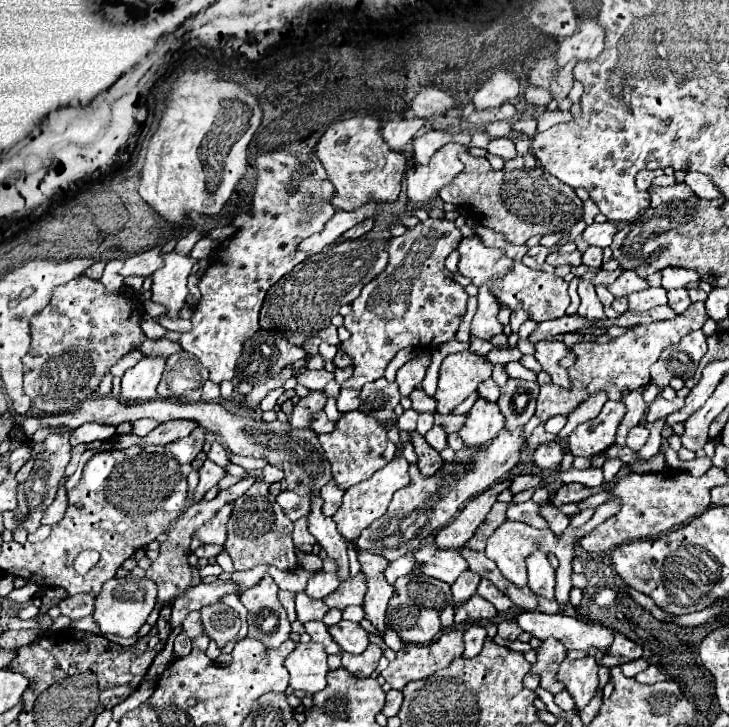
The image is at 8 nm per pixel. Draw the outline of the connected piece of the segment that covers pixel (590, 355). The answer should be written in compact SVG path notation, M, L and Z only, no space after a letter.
M703 302L691 304L683 314L675 320L663 320L653 324L641 324L631 332L607 342L607 344L575 344L571 352L575 352L577 362L569 368L571 388L559 388L555 384L545 384L537 396L535 416L541 422L547 422L551 416L569 416L581 402L585 402L595 392L605 392L611 400L623 400L625 390L637 390L649 384L649 368L659 360L663 348L677 344L683 336L693 330L703 328L707 322L707 312Z

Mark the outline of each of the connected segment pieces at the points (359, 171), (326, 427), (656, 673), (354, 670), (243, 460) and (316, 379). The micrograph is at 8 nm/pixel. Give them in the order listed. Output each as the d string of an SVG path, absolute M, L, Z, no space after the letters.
M355 116L349 120L335 122L333 126L327 128L323 138L317 144L317 156L327 170L329 182L335 186L333 194L333 204L337 210L355 210L361 208L363 204L377 200L377 202L395 202L399 192L401 192L401 178L405 172L405 156L401 152L393 152L387 142L381 138L381 122L375 116Z
M321 412L321 414L317 414L317 418L315 418L315 422L313 422L313 430L317 432L317 434L323 434L323 432L331 432L333 430L333 422L331 420L327 420L327 416L325 416L325 412Z
M651 664L647 670L639 672L639 674L635 676L635 680L637 680L637 682L643 682L643 684L655 684L655 682L667 680L667 676L665 676L665 674L663 674L655 664Z
M371 642L367 646L367 650L359 656L353 656L353 654L343 654L343 668L347 672L351 672L353 676L359 676L359 678L369 678L373 674L373 670L377 668L377 662L379 658L383 656L381 648Z
M232 454L229 460L233 464L241 466L247 473L249 471L262 470L268 462L263 459L256 459L253 457L242 457L239 455Z
M305 370L297 376L297 382L301 386L305 386L309 390L317 390L317 392L321 392L327 386L327 382L331 382L331 380L333 380L333 374L327 370Z

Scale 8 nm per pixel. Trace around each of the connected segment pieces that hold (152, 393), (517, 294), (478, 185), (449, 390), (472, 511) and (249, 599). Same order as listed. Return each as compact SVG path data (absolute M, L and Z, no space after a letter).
M145 356L133 368L129 368L121 380L121 396L125 402L143 402L157 398L157 384L165 368L163 358Z
M469 236L463 238L459 248L459 272L471 280L475 286L487 284L491 288L491 294L499 300L501 308L509 308L511 312L525 310L529 320L533 322L545 322L561 318L569 306L569 294L567 294L567 282L555 274L545 274L533 268L527 268L523 262L509 260L501 250L483 246L481 238Z
M463 154L465 170L451 180L451 184L443 186L439 196L443 202L451 202L455 206L463 206L465 214L469 214L477 224L483 224L499 234L503 234L511 244L525 244L531 236L547 236L547 234L569 234L569 230L583 220L583 202L577 198L575 190L567 184L559 182L551 174L545 174L539 166L531 170L491 170L487 158L475 158L471 154Z
M469 350L449 354L439 370L439 384L435 392L437 408L449 408L449 412L453 412L489 376L491 364L483 362L483 356Z
M509 480L499 482L491 486L491 490L481 492L477 498L465 504L465 508L457 514L457 518L441 528L435 536L435 544L439 550L449 550L449 548L461 548L479 528L479 524L485 520L487 512L491 506L497 502L497 494L503 492L509 486Z
M265 576L257 586L243 592L239 600L249 612L249 638L267 644L267 648L277 648L289 640L291 626L277 600L277 584L271 576Z

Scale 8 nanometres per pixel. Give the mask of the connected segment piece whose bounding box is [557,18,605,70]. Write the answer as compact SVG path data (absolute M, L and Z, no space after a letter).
M595 18L583 20L579 30L559 44L559 50L557 50L557 66L559 66L559 70L569 60L581 62L581 60L597 58L601 54L601 50L603 50L603 38L605 38L603 28L599 28Z

